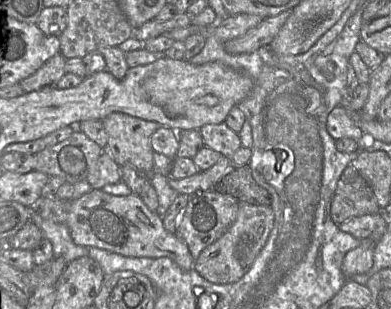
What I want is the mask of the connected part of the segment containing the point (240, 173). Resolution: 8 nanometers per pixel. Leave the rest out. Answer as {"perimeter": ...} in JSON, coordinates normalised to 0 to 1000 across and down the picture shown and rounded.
{"perimeter":[[[637,531],[604,537],[593,557],[547,595],[547,615],[588,631],[614,657],[673,667],[693,667],[696,657],[693,628],[652,586]]]}

